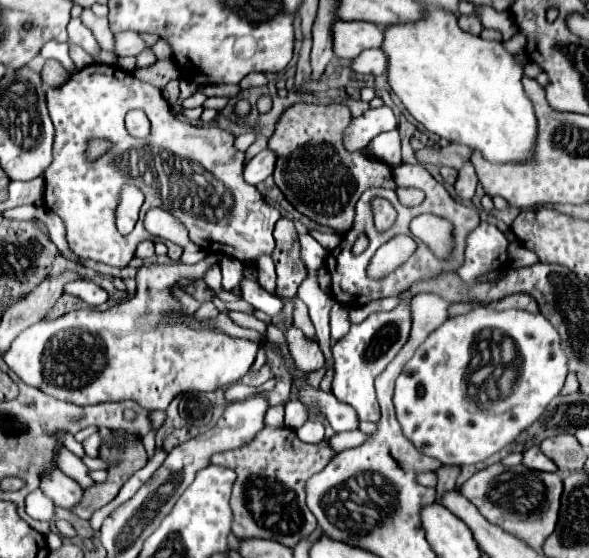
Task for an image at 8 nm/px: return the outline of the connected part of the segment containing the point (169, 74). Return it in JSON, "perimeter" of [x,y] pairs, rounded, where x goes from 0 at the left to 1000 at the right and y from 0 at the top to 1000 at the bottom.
{"perimeter":[[[265,109],[261,116],[248,120],[248,124],[231,124],[224,131],[228,138],[234,138],[238,145],[248,145],[268,159],[278,159],[278,152],[292,142],[302,142],[306,127],[295,116],[295,109]]]}

